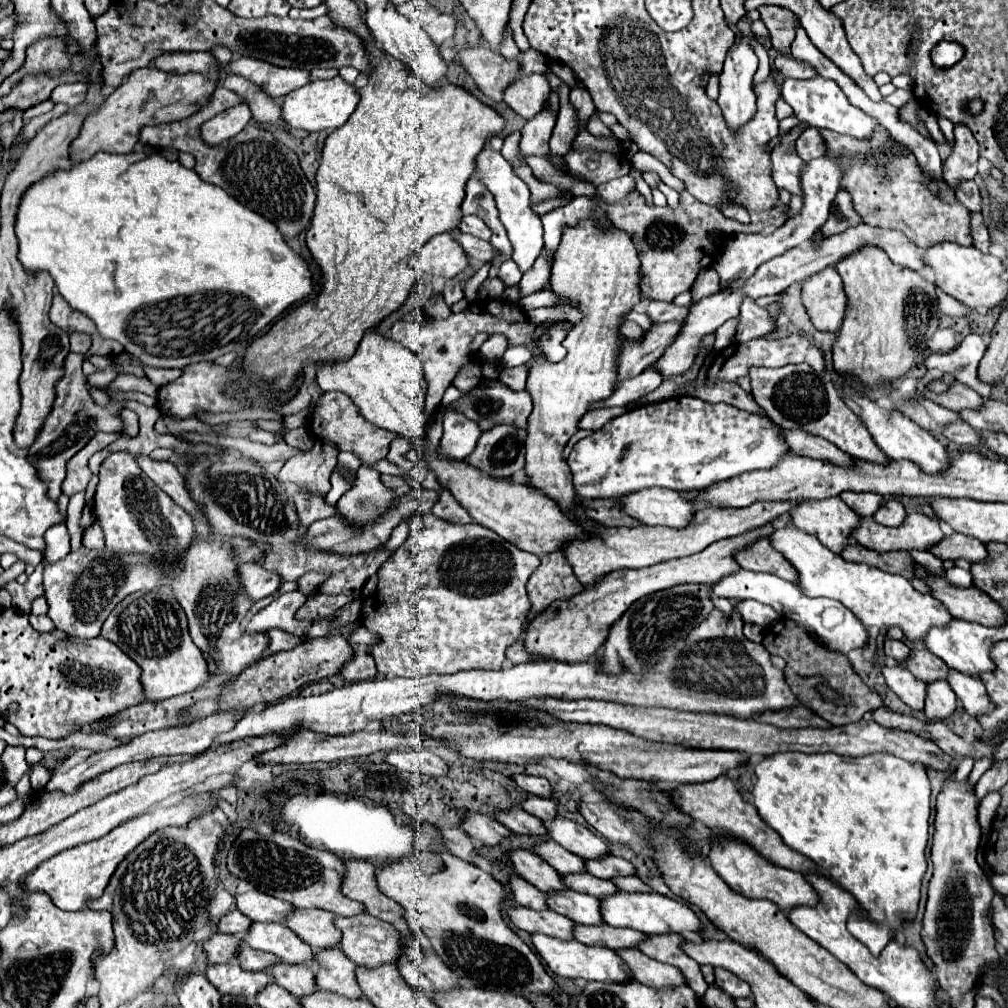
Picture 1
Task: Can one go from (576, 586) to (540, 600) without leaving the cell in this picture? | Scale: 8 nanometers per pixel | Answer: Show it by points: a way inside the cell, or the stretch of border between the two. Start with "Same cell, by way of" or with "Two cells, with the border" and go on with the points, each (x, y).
Same cell, by way of (558, 595)

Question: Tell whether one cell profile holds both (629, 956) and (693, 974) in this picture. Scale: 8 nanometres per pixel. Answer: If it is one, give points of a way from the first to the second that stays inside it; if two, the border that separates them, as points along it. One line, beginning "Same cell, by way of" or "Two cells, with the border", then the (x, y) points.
Two cells, with the border (638, 948), (649, 958), (654, 958), (656, 961), (663, 962), (663, 964), (679, 968), (680, 973), (683, 973), (687, 979), (688, 985)

